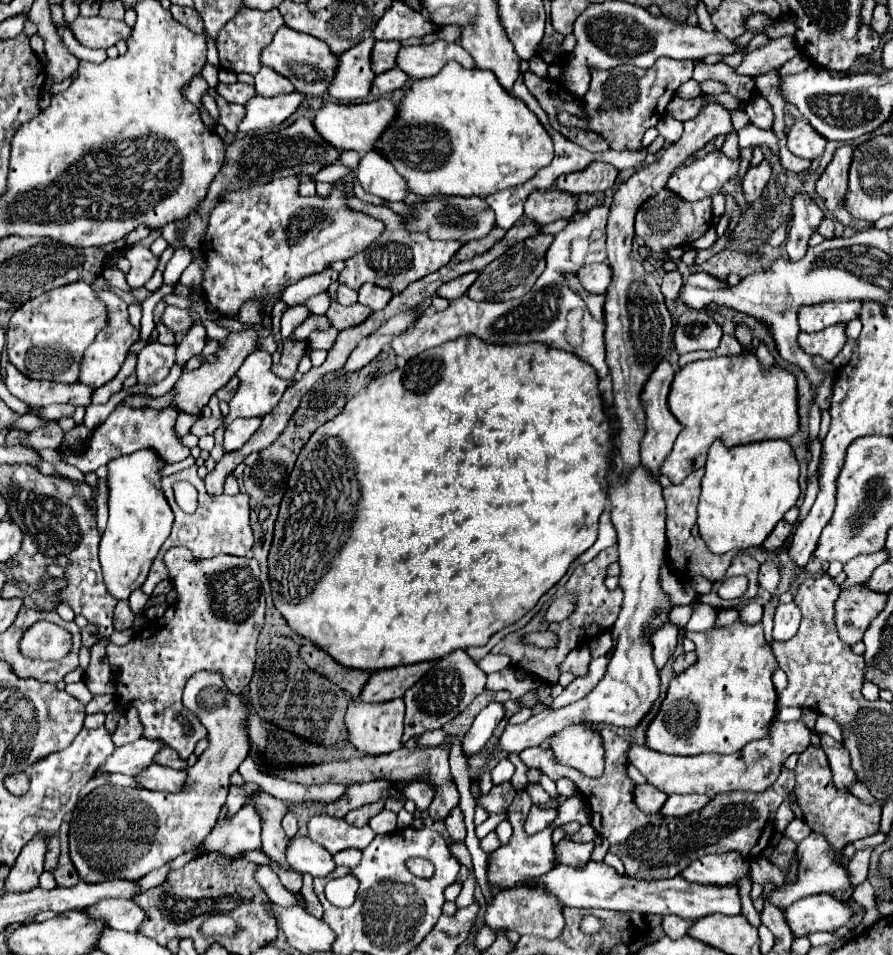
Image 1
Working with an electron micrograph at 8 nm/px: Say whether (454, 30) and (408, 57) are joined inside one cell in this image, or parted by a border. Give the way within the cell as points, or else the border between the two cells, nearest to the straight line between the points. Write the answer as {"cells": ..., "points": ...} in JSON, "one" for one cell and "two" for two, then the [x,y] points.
{"cells":"two","points":[[423,43],[431,43],[435,42],[435,40],[445,40],[446,42],[460,41]]}

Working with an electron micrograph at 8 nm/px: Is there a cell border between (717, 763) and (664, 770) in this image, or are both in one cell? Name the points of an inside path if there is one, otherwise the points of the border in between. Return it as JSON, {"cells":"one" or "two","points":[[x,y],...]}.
{"cells":"one","points":[[690,763]]}

